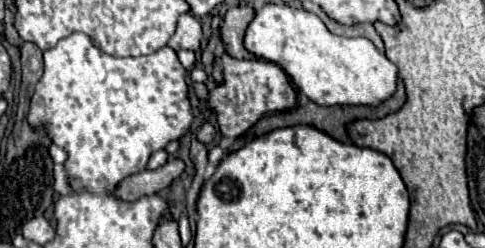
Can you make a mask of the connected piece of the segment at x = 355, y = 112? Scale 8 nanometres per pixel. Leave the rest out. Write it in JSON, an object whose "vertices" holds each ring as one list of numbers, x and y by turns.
{"vertices":[[399,80,397,82,397,90,391,98,387,98,385,102,381,102,379,106,319,106,311,100,307,100,305,96,299,94,299,98,303,100,297,100,297,106,291,108,291,110,283,110,283,112,271,112,271,114,265,114,249,132,253,132,255,136,261,136,261,134,267,134,271,130,277,130,277,128,287,128,287,126,297,126,297,124,307,124,307,126,313,126,321,132,325,132,327,136,339,140,339,142,349,142,349,136,345,132,345,124,351,122,351,120,357,120,357,118,369,118,369,120,377,120,377,118,383,118,391,112,397,112,403,104,405,104,405,86,403,82]]}

